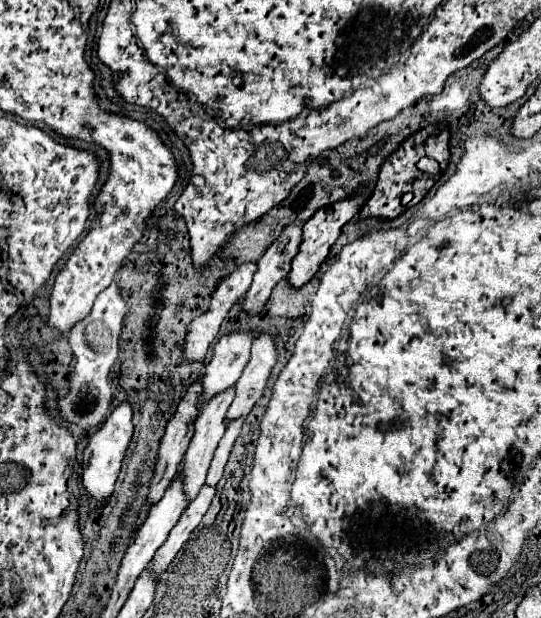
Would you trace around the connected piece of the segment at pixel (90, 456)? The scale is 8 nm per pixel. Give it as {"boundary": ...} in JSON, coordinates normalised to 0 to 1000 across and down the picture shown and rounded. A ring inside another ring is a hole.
{"boundary":[[[226,650],[207,663],[207,670],[196,676],[196,683],[170,702],[159,728],[155,728],[155,744],[152,744],[152,783],[163,793],[170,806],[177,806],[181,816],[192,816],[192,809],[207,799],[211,780],[222,767],[222,754],[229,744],[229,735],[240,722],[244,702],[248,702],[248,686],[244,686],[244,654]]]}

